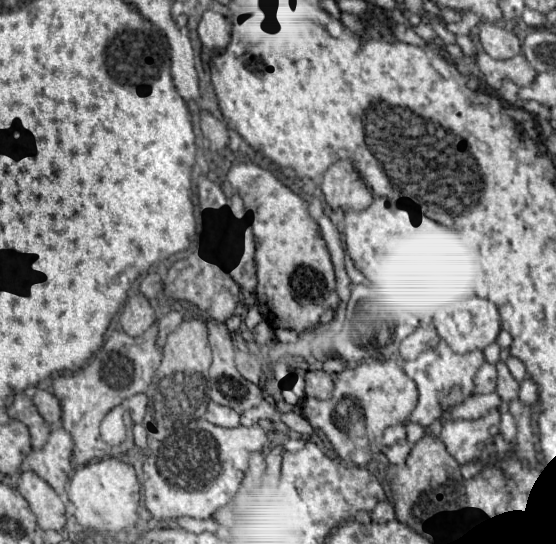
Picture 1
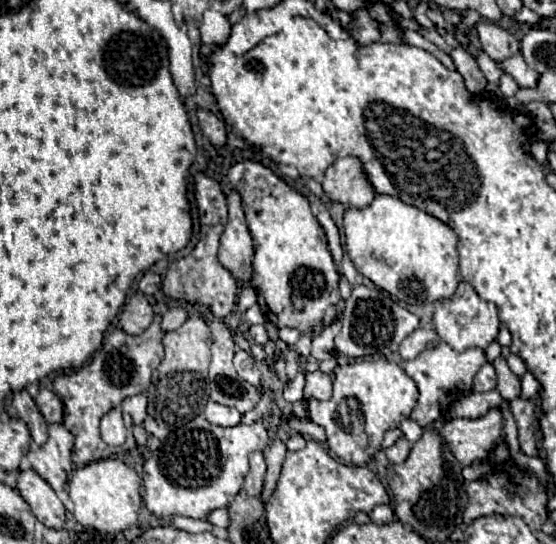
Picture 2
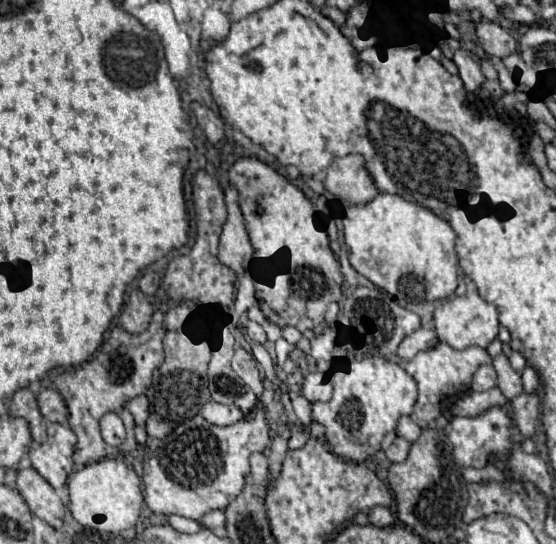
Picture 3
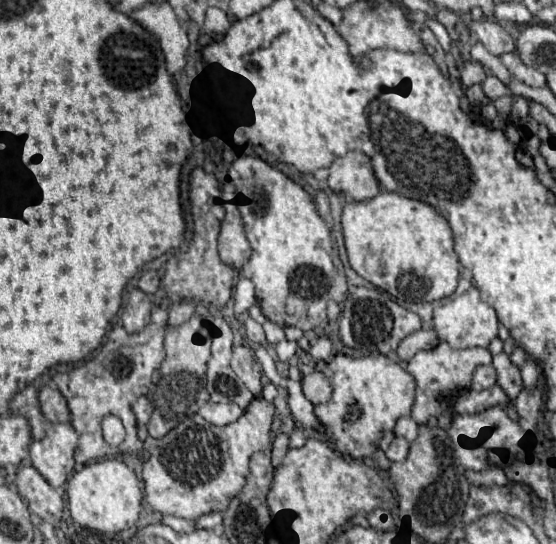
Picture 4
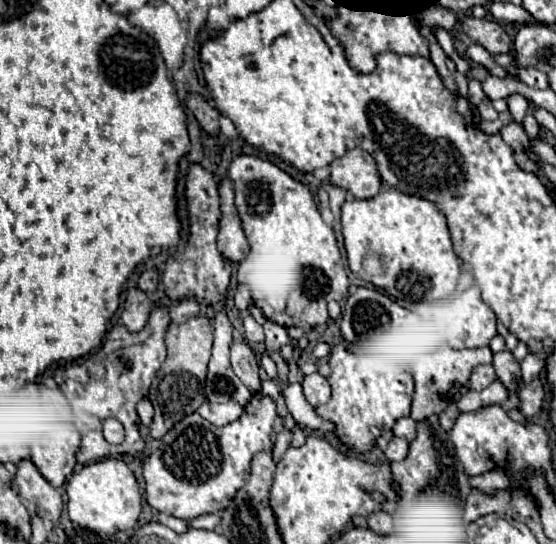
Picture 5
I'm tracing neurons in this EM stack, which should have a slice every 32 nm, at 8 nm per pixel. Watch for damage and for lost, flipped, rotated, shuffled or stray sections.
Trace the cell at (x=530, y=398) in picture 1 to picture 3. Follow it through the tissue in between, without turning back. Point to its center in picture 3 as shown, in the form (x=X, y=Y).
(x=530, y=375)

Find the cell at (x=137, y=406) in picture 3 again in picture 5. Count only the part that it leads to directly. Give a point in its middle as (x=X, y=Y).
(x=145, y=407)

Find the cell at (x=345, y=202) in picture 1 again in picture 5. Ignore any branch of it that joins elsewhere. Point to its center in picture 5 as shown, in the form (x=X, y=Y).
(x=358, y=171)

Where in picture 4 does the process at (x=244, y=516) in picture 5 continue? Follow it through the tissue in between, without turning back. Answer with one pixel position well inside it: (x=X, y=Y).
(x=248, y=525)

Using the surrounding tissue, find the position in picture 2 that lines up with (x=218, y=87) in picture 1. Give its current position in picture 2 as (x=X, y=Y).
(x=218, y=87)

